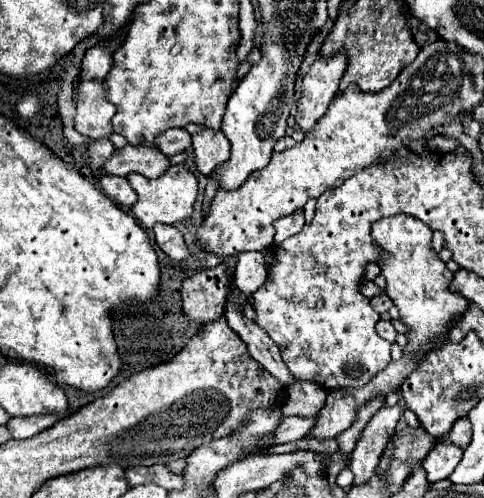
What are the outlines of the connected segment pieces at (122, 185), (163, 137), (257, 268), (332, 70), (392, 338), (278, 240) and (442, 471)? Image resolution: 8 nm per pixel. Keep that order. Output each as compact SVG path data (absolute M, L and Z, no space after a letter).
M102 176L100 188L108 198L112 198L116 204L120 204L124 208L134 206L138 200L138 194L132 190L128 180L120 178L120 176Z
M170 128L162 134L158 134L154 142L166 156L172 156L172 154L192 148L192 136L186 134L184 128Z
M260 252L238 254L238 264L234 270L234 284L244 294L254 294L266 282L266 264Z
M336 52L334 56L316 54L310 72L302 80L302 94L296 102L296 122L302 132L310 132L316 120L326 112L328 104L338 92L338 84L346 70L346 64L348 56L344 52Z
M380 320L378 324L376 324L376 332L380 334L380 336L384 336L384 340L388 340L388 342L396 342L396 330L394 330L394 326L392 326L392 322L390 320Z
M298 208L296 212L280 218L274 222L274 228L276 228L276 236L274 236L274 244L282 244L286 238L298 234L304 226L304 210Z
M446 440L436 442L436 446L428 452L428 456L422 462L424 470L428 472L428 482L438 482L448 478L450 472L458 466L460 458L462 458L462 450L458 446Z

